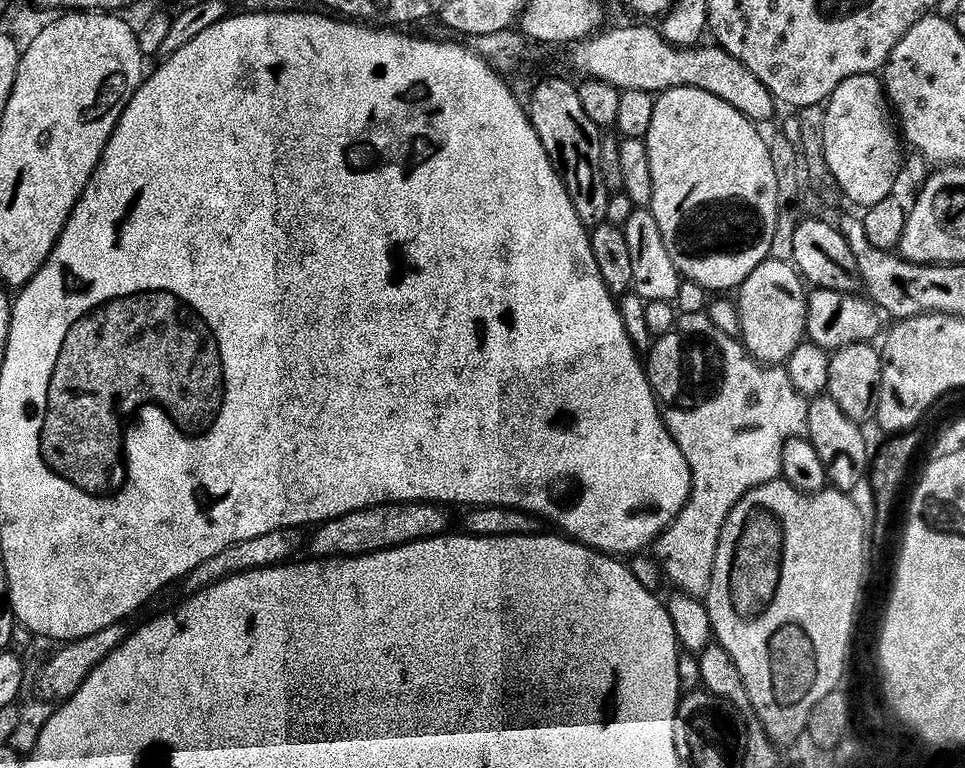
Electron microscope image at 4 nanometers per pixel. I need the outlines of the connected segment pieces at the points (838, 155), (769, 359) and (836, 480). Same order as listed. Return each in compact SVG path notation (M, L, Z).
M873 74L846 78L846 82L842 82L842 86L838 86L838 90L834 90L832 97L826 101L825 118L826 165L844 192L847 203L852 206L857 204L860 210L878 206L878 202L882 202L897 191L895 188L900 180L902 167L902 156L900 160L902 140L898 135L898 128L894 123L881 77Z
M769 258L738 289L741 341L753 359L767 367L785 365L794 350L805 341L808 327L808 298L806 284L787 259Z
M827 394L815 397L808 406L807 439L818 450L818 456L824 462L828 471L828 479L833 489L855 493L860 483L865 483L870 472L870 452L868 456L868 440L859 423L851 420L842 412L842 406L834 402L834 398Z

